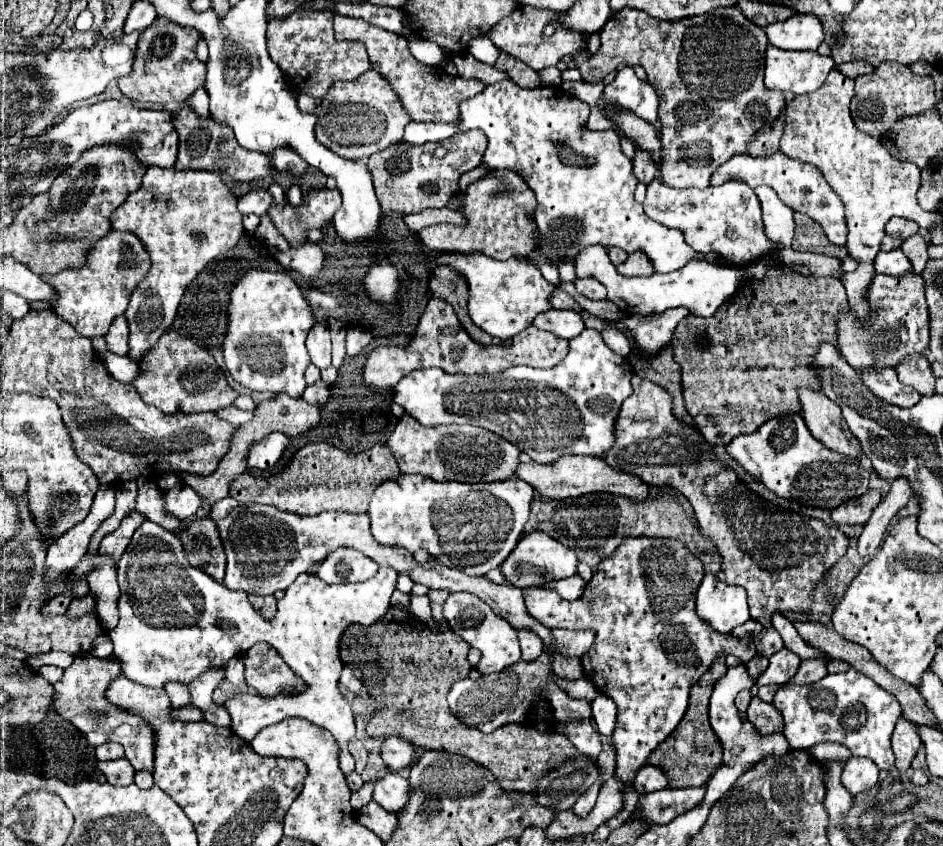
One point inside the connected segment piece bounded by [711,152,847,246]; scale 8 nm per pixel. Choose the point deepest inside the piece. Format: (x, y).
(799, 185)

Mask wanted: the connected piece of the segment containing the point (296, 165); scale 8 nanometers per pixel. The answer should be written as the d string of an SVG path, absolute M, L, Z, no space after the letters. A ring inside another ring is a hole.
M291 146L275 148L271 152L271 162L273 162L273 168L287 170L287 172L293 172L293 174L303 174L303 170L307 168L307 162Z

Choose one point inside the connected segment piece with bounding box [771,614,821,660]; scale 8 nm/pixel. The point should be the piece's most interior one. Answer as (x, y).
(793, 641)

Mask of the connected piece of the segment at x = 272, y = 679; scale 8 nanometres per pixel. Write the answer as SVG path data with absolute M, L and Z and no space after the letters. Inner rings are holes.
M257 642L245 654L245 682L255 688L263 696L273 696L279 690L287 688L291 692L303 690L301 678L293 676L289 666L281 660L281 656L267 644Z

